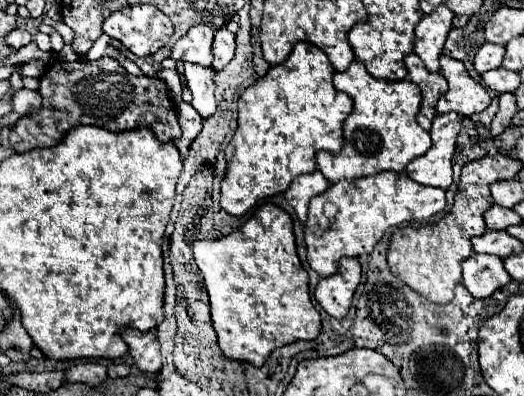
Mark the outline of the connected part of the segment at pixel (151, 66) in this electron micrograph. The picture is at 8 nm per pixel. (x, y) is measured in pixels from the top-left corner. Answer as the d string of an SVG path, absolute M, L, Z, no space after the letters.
M111 40L111 44L118 47L124 56L135 61L135 63L143 69L143 73L147 73L147 75L151 75L151 77L153 77L157 71L161 71L161 61L163 61L165 57L169 57L169 49L167 49L167 47L163 47L163 49L161 49L159 53L155 53L155 55L149 55L149 57L139 59L139 57L136 57L133 53L121 45L119 41Z

